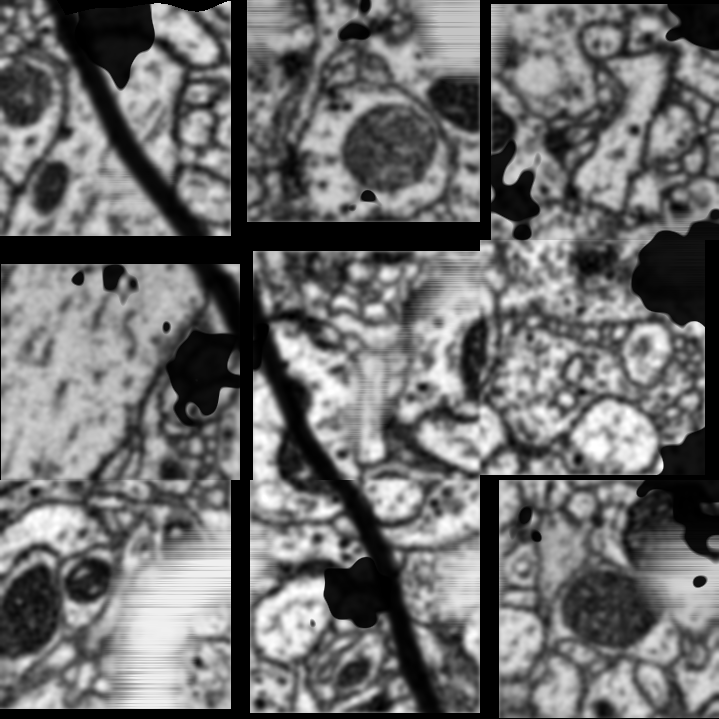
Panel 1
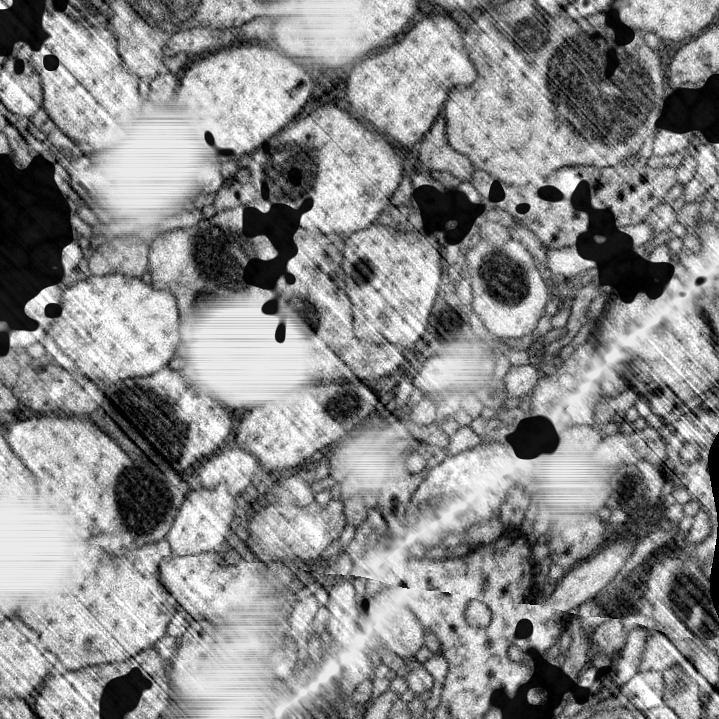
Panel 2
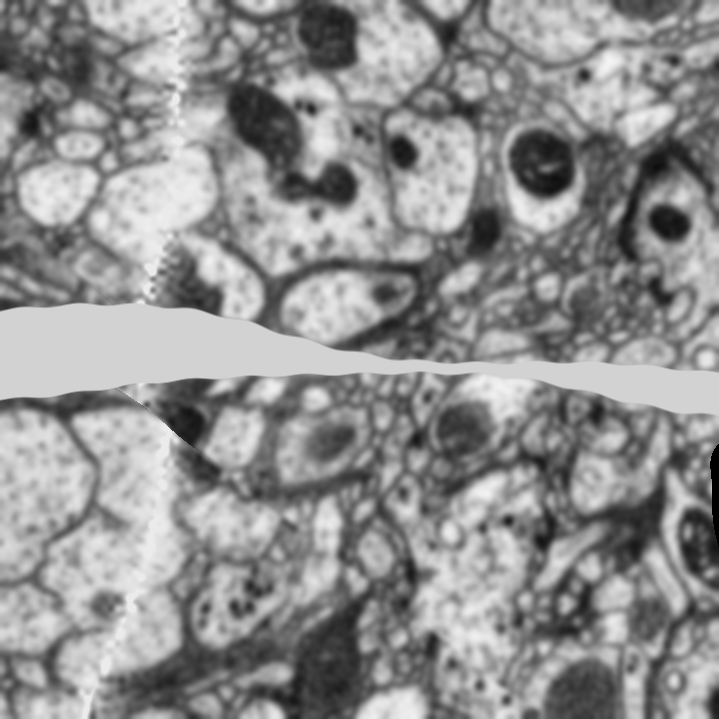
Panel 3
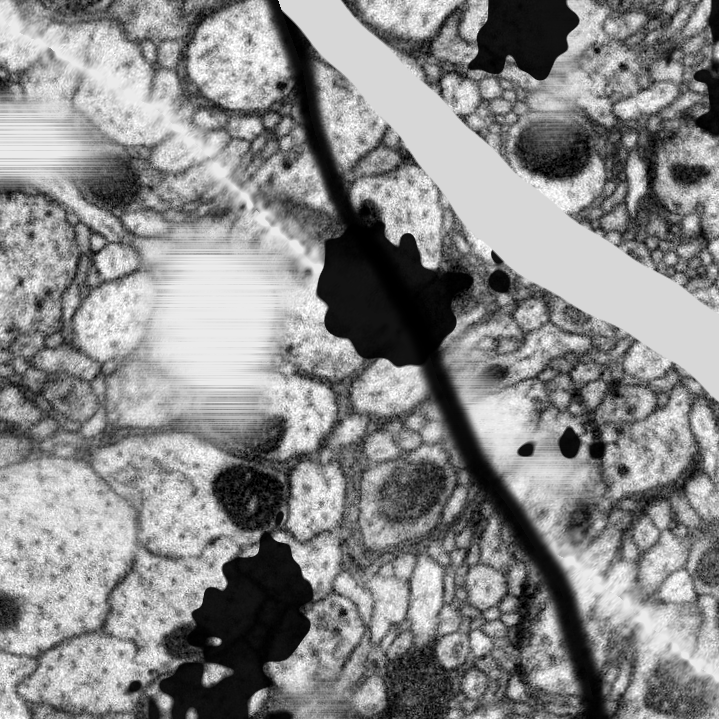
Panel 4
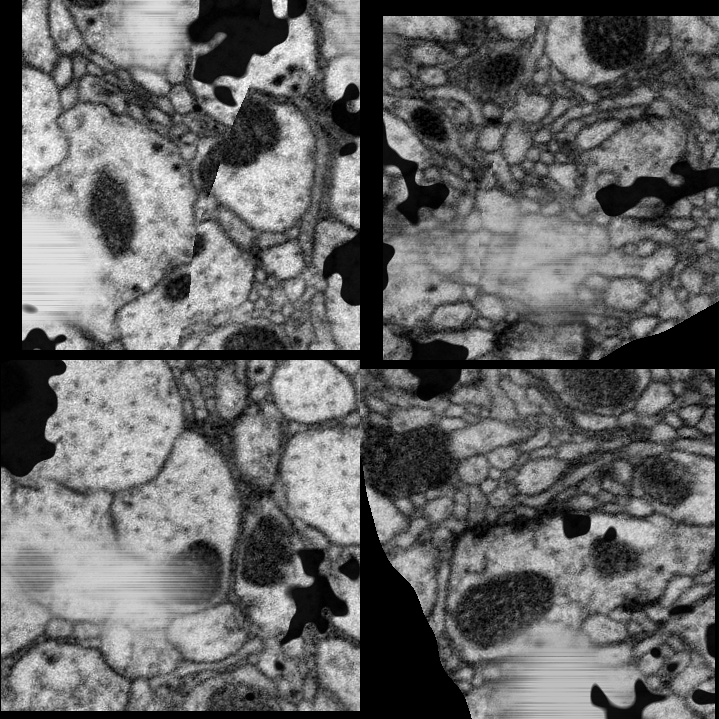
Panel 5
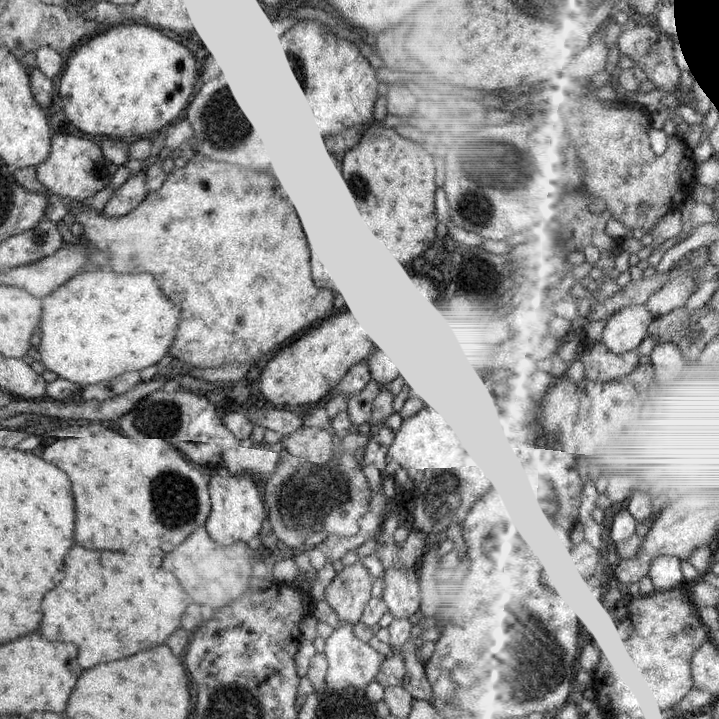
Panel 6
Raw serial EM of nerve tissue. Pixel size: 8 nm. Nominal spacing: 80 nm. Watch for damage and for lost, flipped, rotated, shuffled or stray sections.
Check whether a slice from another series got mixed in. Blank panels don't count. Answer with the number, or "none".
1

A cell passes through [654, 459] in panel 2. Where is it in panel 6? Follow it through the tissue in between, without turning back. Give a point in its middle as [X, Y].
[625, 332]

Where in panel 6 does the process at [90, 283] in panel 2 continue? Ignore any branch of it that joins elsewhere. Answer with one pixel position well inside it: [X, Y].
[103, 325]

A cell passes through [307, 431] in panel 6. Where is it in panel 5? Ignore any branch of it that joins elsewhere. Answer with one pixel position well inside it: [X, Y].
[658, 396]

